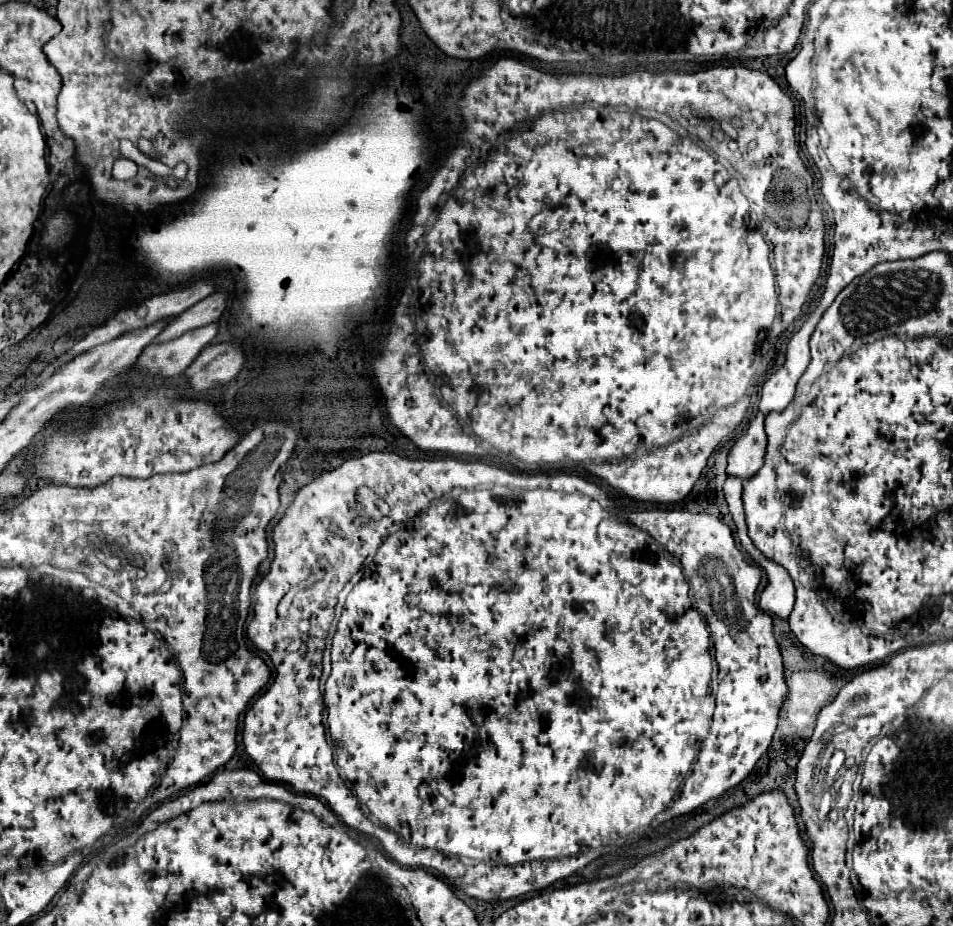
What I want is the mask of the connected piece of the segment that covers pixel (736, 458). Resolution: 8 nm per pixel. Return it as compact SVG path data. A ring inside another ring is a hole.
M757 412L757 416L749 422L749 428L745 430L745 434L741 434L733 442L729 450L727 474L733 474L745 480L763 466L763 456L765 456L765 446L767 446L763 418L765 418L763 412Z

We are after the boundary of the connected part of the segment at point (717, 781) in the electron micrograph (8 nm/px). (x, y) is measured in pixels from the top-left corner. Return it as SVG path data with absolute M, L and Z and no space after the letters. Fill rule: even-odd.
M369 452L369 454L363 454L363 456L359 456L359 458L353 458L353 460L347 460L347 462L343 462L343 464L341 464L341 466L339 466L339 468L337 468L337 470L331 470L331 472L323 472L323 474L321 474L321 476L317 476L317 478L315 478L315 480L313 480L313 482L311 482L311 484L307 484L307 486L303 486L303 488L301 488L301 490L297 490L297 492L295 492L295 498L293 498L293 502L291 502L291 506L289 506L289 508L287 508L287 510L285 510L285 514L283 514L283 518L281 518L281 520L279 520L279 522L277 522L277 526L275 526L275 528L273 528L273 544L275 544L275 558L273 558L273 562L271 562L271 568L269 568L269 572L267 572L267 574L265 574L265 576L263 576L263 580L261 580L261 582L259 582L259 584L257 584L257 588L255 588L255 594L253 594L253 598L255 598L255 606L253 606L253 612L255 612L255 614L253 614L253 620L251 620L251 622L249 622L249 626L247 626L247 636L249 636L249 640L251 640L251 644L253 644L253 646L255 646L255 648L257 648L257 650L261 650L261 652L265 652L265 654L267 654L267 656L269 656L269 658L271 658L271 662L273 662L273 668L275 668L275 678L273 678L273 684L271 684L271 686L269 686L269 688L267 688L267 690L265 690L265 692L263 692L263 694L261 694L261 696L259 696L259 698L257 698L257 700L255 700L255 702L253 702L253 706L251 706L251 708L249 708L249 710L247 710L247 714L245 714L245 720L243 720L243 744L245 744L245 752L247 752L247 754L249 754L249 756L251 756L251 758L253 758L253 760L255 760L255 764L257 764L257 766L259 766L259 768L261 768L261 772L263 772L263 774L265 774L265 778L269 778L269 780L277 780L277 782L285 782L285 784L289 784L289 786L291 786L291 788L293 788L293 790L295 790L295 792L305 792L305 794L313 794L313 796L319 796L319 798L325 798L325 800L327 800L327 804L329 804L329 806L331 806L331 810L333 810L333 812L335 812L335 814L339 814L339 816L341 816L341 818L343 818L343 822L345 822L345 824L347 824L347 826L351 826L351 828L355 828L355 830L359 830L359 832L365 832L365 835L367 835L367 836L369 836L369 837L370 837L370 838L373 838L373 839L375 839L375 840L379 840L379 842L381 842L381 846L383 846L383 850L385 850L385 852L387 852L387 854L389 854L389 856L391 856L391 858L393 858L393 860L395 860L395 862L399 862L399 864L401 864L401 866L411 866L411 868L433 868L433 870L437 870L437 872L441 872L441 874L443 874L443 876L447 876L447 878L449 878L449 880L453 880L453 881L452 881L452 882L451 882L451 885L452 885L452 886L453 886L453 885L454 885L454 886L455 886L455 884L458 884L458 882L457 882L457 881L460 881L460 882L459 882L459 890L462 890L462 891L463 891L463 892L464 892L464 893L465 893L465 882L464 882L464 881L463 881L463 879L462 879L462 878L463 878L463 876L465 876L465 874L467 874L467 872L469 872L469 868L467 868L467 867L473 867L473 874L471 874L471 878L469 878L469 896L473 896L473 898L481 898L481 900L495 900L495 898L499 898L499 900L509 900L509 898L517 898L517 896L521 896L521 894L527 894L527 892L535 892L535 890L541 890L541 888L545 888L545 886L549 886L549 884L553 884L553 882L555 882L555 880L561 880L561 878L565 878L565 876L569 876L569 874L573 874L573 872L575 872L575 870L577 870L577 868L579 868L579 866L577 866L577 860L579 860L579 858L575 858L575 860L573 860L573 858L567 858L567 856L575 856L575 854L577 854L577 852L579 852L579 850L581 850L581 848L583 848L583 846L587 846L587 848L599 848L599 846L607 846L607 844L611 844L611 842L615 842L615 840L617 840L617 838L623 838L623 836L627 836L627 834L633 834L633 832L637 832L637 830L639 830L639 828L643 828L643 826L647 826L647 824L649 824L649 822L651 822L651 820L653 820L653 818L655 818L655 819L654 819L654 822L655 822L655 824L656 824L656 823L663 823L663 822L665 822L665 821L667 821L667 820L669 820L669 819L671 819L671 818L672 818L672 817L674 817L674 816L678 816L678 815L682 815L682 814L687 814L687 813L689 813L689 812L691 812L691 810L693 810L693 808L697 808L697 806L701 806L701 804L705 804L705 802L707 802L707 800L711 800L711 798L719 798L719 796L721 796L721 794L725 794L725 792L727 792L727 790L729 790L729 788L733 788L733 786L737 786L737 784L739 784L739 782L741 782L741 780L745 780L745 778L747 778L747 776L749 776L749 772L751 772L751 770L753 770L753 768L755 768L755 764L757 764L757 760L759 760L759 758L761 758L761 756L763 756L763 754L765 754L765 752L767 752L767 748L769 748L769 744L771 744L771 738L773 738L773 732L775 732L775 728L777 728L777 718L779 718L779 710L781 710L781 706L783 706L783 700L785 700L785 696L787 696L787 684L785 684L785 676L783 676L783 660L781 660L781 652L779 652L779 646L777 646L777 640L775 640L775 636L773 636L773 624L771 624L771 616L769 616L769 614L767 614L767 612L763 612L763 610L761 610L761 608L759 608L759 606L757 606L757 604L755 604L755 590L757 590L757 586L759 586L759 580L761 580L761 570L759 570L759 566L755 566L755 564L751 564L751 562L747 562L747 560L745 560L745 556L743 556L743 552L741 552L741 550L739 550L739 549L738 549L738 548L737 548L737 546L735 546L735 540L733 540L733 532L731 532L731 528L729 528L729 526L727 526L727 524L725 524L725 522L723 522L723 520L719 520L719 518L717 518L717 516L711 516L711 514L693 514L693 512L688 512L688 511L686 511L686 510L649 510L649 511L644 511L644 512L637 512L637 513L632 513L632 514L631 514L631 515L630 515L630 516L629 516L629 518L628 518L628 519L627 519L627 522L619 522L619 520L617 520L617 518L613 518L613 516L609 516L609 514L607 514L607 510L603 510L603 508L601 508L601 504L599 504L599 502L597 502L597 500L593 500L593 498L591 498L591 496L585 496L585 494L579 494L579 492L573 492L573 494L567 494L567 492L555 492L555 490L539 490L539 488L537 488L537 490L521 490L521 488L507 488L507 486L493 486L493 488L489 488L489 490L463 490L463 494L461 494L461 496L457 496L457 498L455 498L455 500L447 500L447 502L435 502L435 504L431 504L431 500L435 500L435 498L439 498L439 496L443 496L443 494L445 494L445 492L449 492L449 490L451 490L451 488L471 488L471 486L487 486L487 478L483 478L483 474L487 474L487 464L485 464L485 462L463 462L463 460L455 460L455 458L439 458L439 460L409 460L409 458L403 458L403 456L399 456L399 454L393 454L393 452ZM363 490L364 490L364 491L365 491L365 490L369 490L369 492L373 492L373 494L379 494L379 500L383 500L383 502L358 502L358 500L357 500L357 495L358 495L358 494L360 494L360 493L361 493L361 492L362 492L362 491L363 491ZM405 522L407 522L407 526L403 526L403 528L401 528L401 530L397 530L397 532L395 532L395 534L391 534L391 532L393 532L393 528L397 528L397 526L399 526L399 524L405 524ZM645 530L647 530L647 532L649 532L649 534L651 534L651 536L653 536L653 538L655 538L655 540L657 540L657 542L659 542L659 544L661 544L661 546L662 546L662 547L663 547L663 548L665 548L665 550L667 550L667 552L671 552L671 554L673 554L673 556L677 556L677 558L679 558L679 562L681 562L681 566L683 566L683 570L681 570L681 568L679 568L679 566L675 566L675 564L673 564L673 562L671 562L671 560L669 560L669 558L667 558L667 554L665 554L665 550L663 550L663 548L661 548L661 546L659 546L659 544L657 544L657 542L655 542L655 540L653 540L653 538L651 538L651 536L649 536L649 534L647 534L647 532L645 532ZM355 566L363 566L363 567L362 567L362 569L361 569L361 570L359 570L359 571L358 571L358 572L357 572L357 573L356 573L356 574L355 574ZM683 572L685 572L685 574L687 574L687 580L689 580L689 584L691 584L691 588L693 588L693 592L695 592L695 594L697 594L697 606L701 606L701 612L703 612L703 616L705 616L705 620L707 620L707 622L705 622L705 620L703 620L703 616L701 616L701 614L699 614L699 610L695 610L695 606L693 606L693 598L691 598L691 594L689 594L689 584L687 584L687 580L685 580L685 576L683 576ZM309 576L315 576L315 580L317 580L317 582L321 582L321 610L315 610L315 612L320 612L320 613L319 613L319 614L315 614L315 615L312 615L312 617L311 617L311 618L310 618L310 619L309 619L309 622L310 622L310 625L321 625L321 630L326 630L326 631L325 631L325 632L328 632L328 631L329 631L329 628L330 628L330 631L329 631L329 634L328 634L328 637L333 637L333 638L326 638L326 641L325 641L325 644L324 644L324 638L322 638L322 637L321 637L321 635L320 635L320 637L318 637L318 636L319 636L319 635L318 635L318 634L317 634L317 635L313 635L313 634L311 634L311 635L310 635L310 637L309 637L309 639L306 639L306 640L307 640L307 641L306 641L306 643L307 643L307 646L308 646L308 647L310 647L310 649L308 649L308 651L310 651L310 650L315 650L315 652L293 652L293 650L289 650L289 644L291 644L291 640L293 640L293 636L295 636L295 634L287 634L287 626L283 626L283 620L279 620L279 614L277 614L277 604L279 604L279 600L281 600L281 598L283 598L283 596L285 596L285 594L287 594L287 592L289 592L289 590L291 590L291 588L293 588L293 586L297 586L297 584L299 584L299 582L303 582L303 578L309 578ZM707 624L709 624L709 630L711 630L711 636L713 636L713 640L715 640L715 658L717 658L717 664L719 664L719 690L717 690L717 708L715 708L715 698L713 698L713 696L711 696L711 692L709 692L709 688L711 688L711 676L713 676L713 658L711 658L711 656L709 656L709 630L707 630ZM679 788L681 788L681 794L679 794L679 796L677 796L677 800L675 800L675 802L673 802L673 804L671 804L671 808L669 808L669 810L665 810L665 811L663 811L663 812L661 812L661 810L663 810L663 808L665 808L665 806L667 806L667 804L669 804L669 802L671 802L671 800L673 800L673 796L675 796L675 794L677 794L677 790L679 790Z

